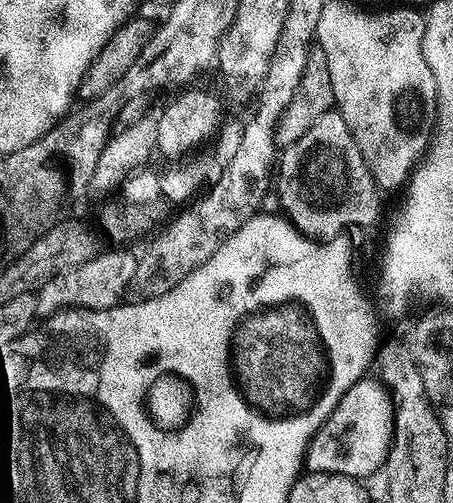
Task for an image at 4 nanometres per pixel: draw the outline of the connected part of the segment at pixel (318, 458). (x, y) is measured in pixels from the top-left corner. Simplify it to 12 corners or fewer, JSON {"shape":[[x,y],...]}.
{"shape":[[362,379],[305,452],[310,473],[366,479],[393,442],[395,397]]}

